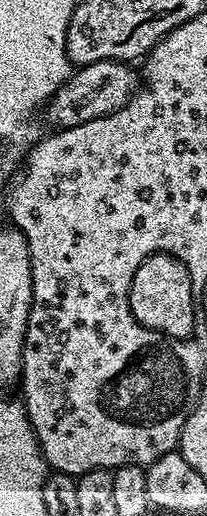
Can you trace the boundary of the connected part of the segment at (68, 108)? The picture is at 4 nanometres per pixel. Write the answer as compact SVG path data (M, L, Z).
M100 61L74 68L57 94L44 106L43 117L45 113L46 119L57 129L70 129L114 113L126 105L139 88L139 73L133 68L124 61Z

